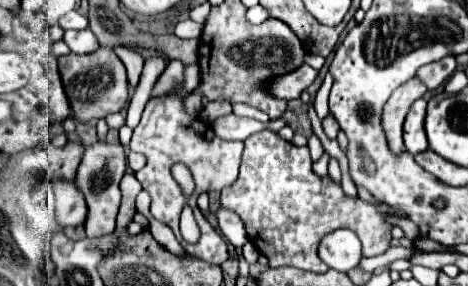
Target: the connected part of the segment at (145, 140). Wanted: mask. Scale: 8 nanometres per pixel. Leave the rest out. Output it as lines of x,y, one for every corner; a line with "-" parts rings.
187,65
185,73
183,73
183,81
179,85
179,89
169,91
167,95
159,95
155,99
149,99
141,123
135,127
133,131
133,139
131,139
131,151
143,153
147,157
147,165
135,173
135,177
141,181
143,189
151,195
151,217
169,225
177,237
177,241
187,249
189,255
207,261
211,265
221,265
223,261
229,259
227,253
227,241
209,225
209,221
203,217
203,213
197,209
195,197
191,195
189,203
193,207
193,215
195,221
199,225
201,237
197,243
187,243
181,235
179,229
179,217
181,217
181,209
185,205
185,197
179,191
179,183
173,179
171,175
171,167
175,163
185,163
195,179
195,195
207,193
207,191
221,191
229,185
235,183
237,175
239,175
239,163
241,163
241,153
243,153
243,141
223,141
221,137
215,135
215,131
211,129
209,123
189,115
185,111
185,95
191,93
197,85
201,83
201,71
199,65

